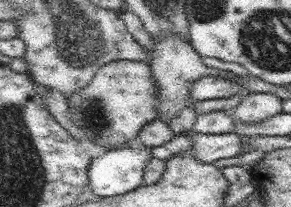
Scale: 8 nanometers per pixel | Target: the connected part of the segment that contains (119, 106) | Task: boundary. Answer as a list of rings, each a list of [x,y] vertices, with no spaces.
[[[118,60],[107,63],[97,73],[96,79],[83,90],[71,94],[71,112],[76,123],[87,133],[87,136],[98,145],[110,149],[124,148],[139,143],[141,131],[161,117],[161,87],[153,67],[149,62]]]

